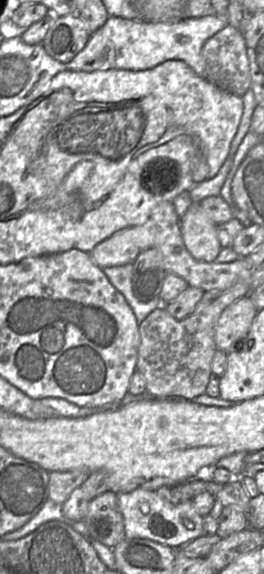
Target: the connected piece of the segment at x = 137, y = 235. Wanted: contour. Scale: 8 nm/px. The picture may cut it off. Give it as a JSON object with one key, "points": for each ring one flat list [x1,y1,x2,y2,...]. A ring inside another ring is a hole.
{"points":[[173,201,162,202,144,223,114,233,98,243,89,254,95,264,103,269,132,264,142,251,149,248,159,250,162,265,167,273,180,276,189,286,199,288,204,292,230,288,239,280,242,270,246,267,244,257,230,263,201,262,194,259,183,242,180,218,175,211]]}

